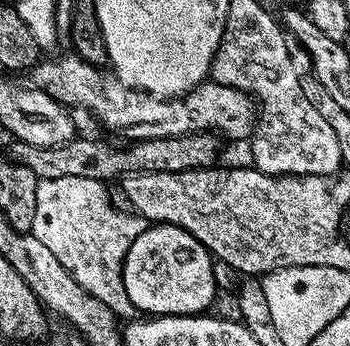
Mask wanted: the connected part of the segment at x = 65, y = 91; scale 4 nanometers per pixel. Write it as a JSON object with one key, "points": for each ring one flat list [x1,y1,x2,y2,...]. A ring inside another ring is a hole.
{"points":[[71,52,68,53,68,58,55,58,52,62,46,62,46,60,40,61,38,65,30,71,29,77,32,78,34,85,38,89,43,90,49,96,53,96,57,101,62,102,64,106,68,108,78,108,81,110,87,110,95,117,96,123,103,124,107,122,107,126,115,134,124,134,127,140,142,140,144,138,179,138,182,134,206,134,208,132,214,132,224,139,232,138,233,141,239,142,242,140,250,139,251,135,255,133,255,128,257,125,257,103,250,93,246,90,239,90,235,86,226,86,220,82,214,80,208,80,203,83,202,86,197,86,195,89,190,90,187,94,181,95,180,98,172,98,170,100,165,98,154,98,151,94,144,94,142,90,131,90,125,84,121,84,121,80,116,76,114,72,106,72,107,74,102,74,100,67,96,63,88,62,86,58,80,58,78,54]]}

